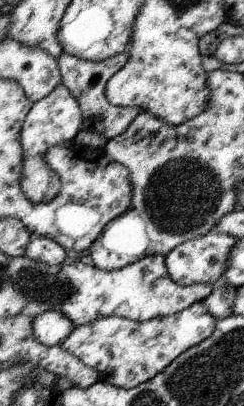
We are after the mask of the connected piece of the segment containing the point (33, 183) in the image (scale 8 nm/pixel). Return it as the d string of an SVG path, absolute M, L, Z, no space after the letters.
M64 83L53 93L34 103L28 113L21 141L25 147L25 171L23 171L23 189L35 203L53 201L61 189L63 179L47 161L47 153L65 142L74 141L85 127L85 114L74 93Z

